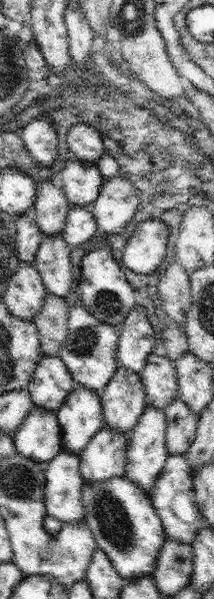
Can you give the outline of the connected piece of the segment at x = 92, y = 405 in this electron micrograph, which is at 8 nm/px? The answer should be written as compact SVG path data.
M73 382L73 386L72 391L69 392L62 404L63 406L59 408L56 414L62 430L63 449L79 455L91 438L98 433L98 430L103 428L105 420L98 392L81 386L77 382Z

